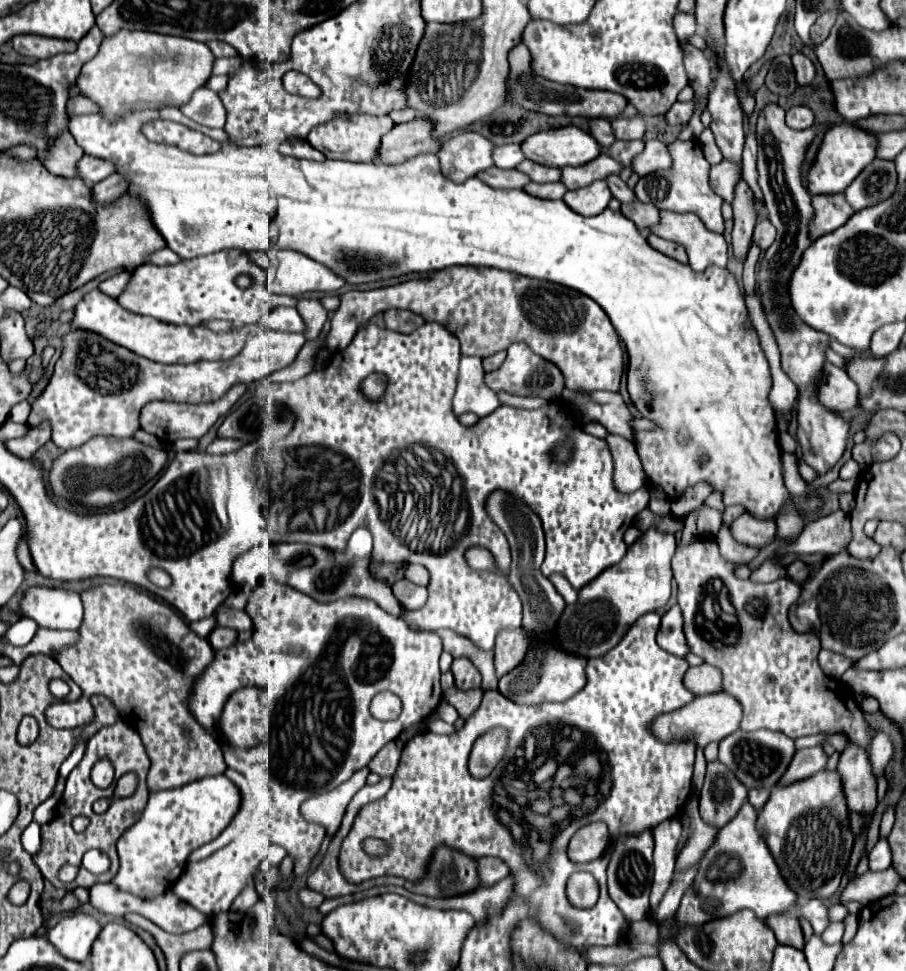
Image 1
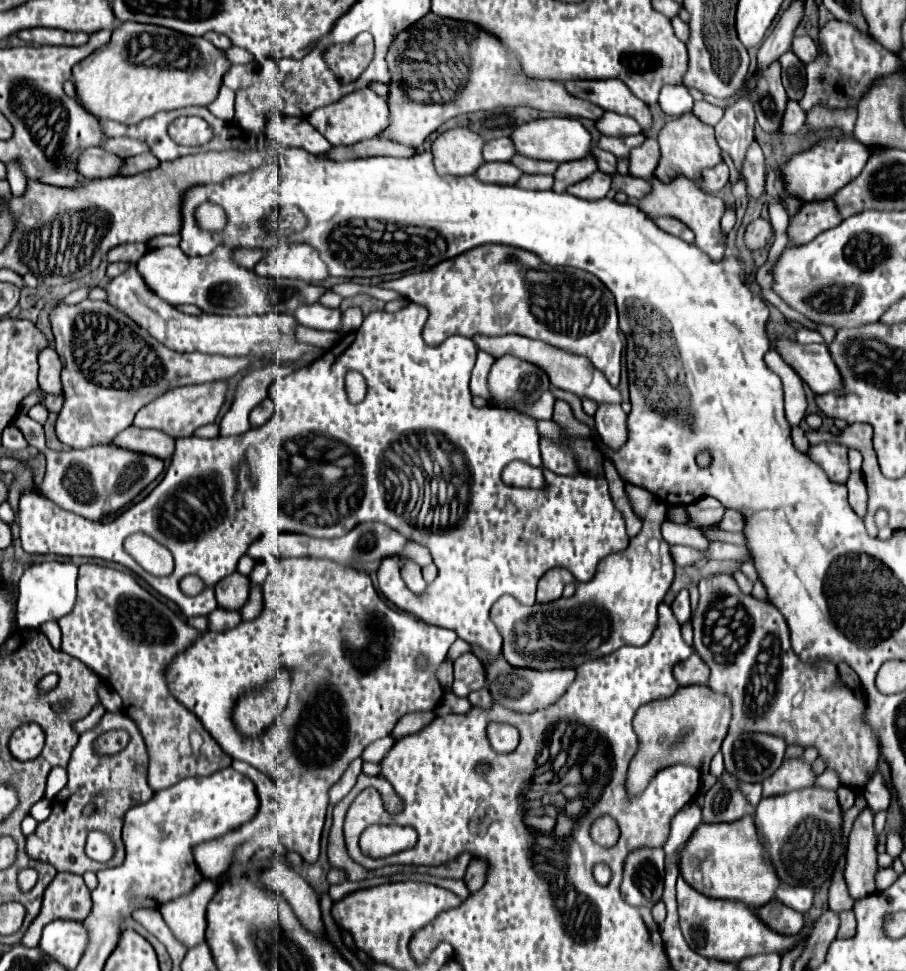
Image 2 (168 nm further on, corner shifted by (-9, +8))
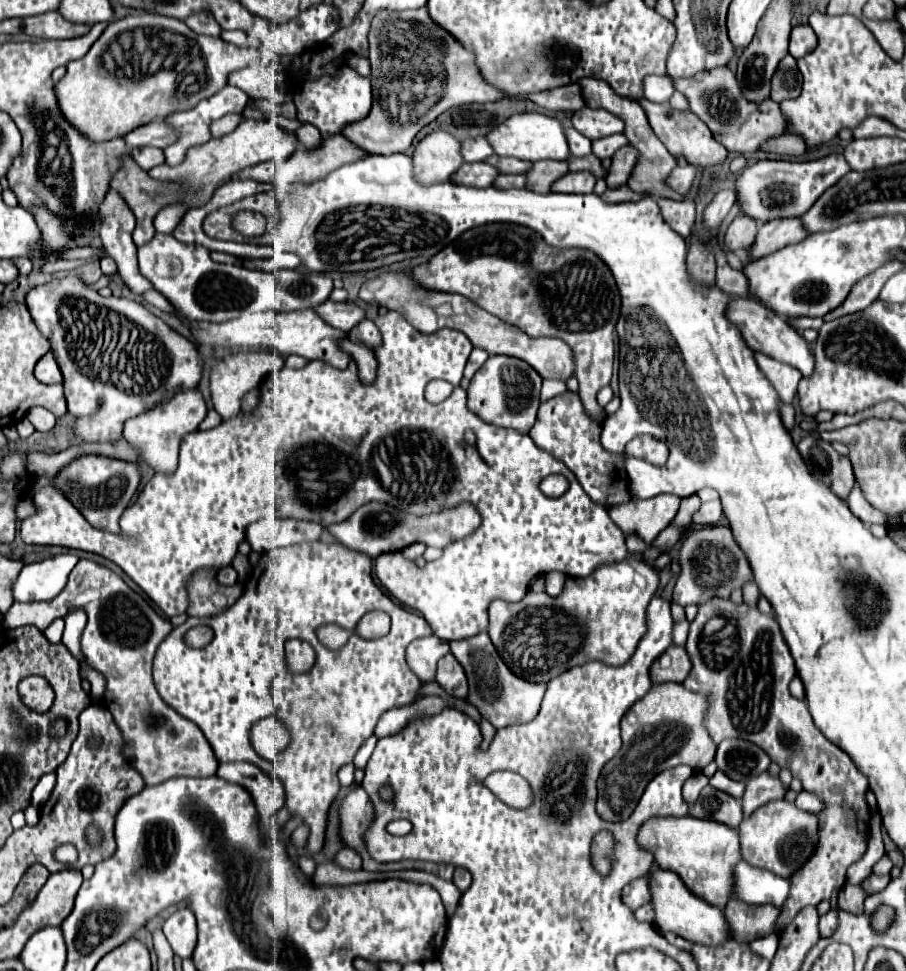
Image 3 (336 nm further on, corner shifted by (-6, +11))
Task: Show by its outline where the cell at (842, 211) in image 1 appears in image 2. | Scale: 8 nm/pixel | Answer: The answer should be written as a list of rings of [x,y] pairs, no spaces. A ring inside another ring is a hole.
[[[832,200],[806,202],[804,208],[798,208],[796,214],[790,216],[786,236],[792,246],[808,244],[818,234],[838,226],[840,222],[842,222],[842,218]]]

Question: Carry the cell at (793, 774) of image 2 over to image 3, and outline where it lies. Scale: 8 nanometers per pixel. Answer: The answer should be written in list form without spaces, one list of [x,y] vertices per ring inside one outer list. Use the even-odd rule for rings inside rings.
[[[769,771],[757,775],[753,781],[747,783],[747,791],[745,791],[743,799],[741,799],[741,805],[745,805],[743,807],[745,809],[745,817],[749,817],[755,809],[765,805],[767,801],[783,799],[787,791],[789,791],[789,787],[783,785],[781,779],[773,777]]]

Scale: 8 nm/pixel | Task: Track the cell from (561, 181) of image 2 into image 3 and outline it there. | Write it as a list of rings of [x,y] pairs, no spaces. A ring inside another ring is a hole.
[[[535,161],[533,171],[527,173],[529,187],[537,193],[551,193],[551,185],[569,173],[569,161]]]

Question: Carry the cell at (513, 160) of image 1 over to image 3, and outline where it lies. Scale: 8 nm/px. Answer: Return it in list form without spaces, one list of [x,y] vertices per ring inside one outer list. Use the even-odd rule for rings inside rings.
[[[475,137],[463,141],[461,153],[465,153],[465,161],[485,161],[487,157],[493,155],[493,147],[485,137]]]

